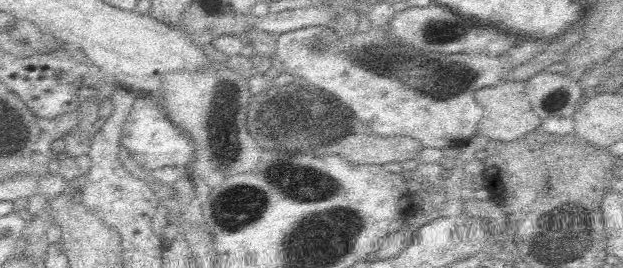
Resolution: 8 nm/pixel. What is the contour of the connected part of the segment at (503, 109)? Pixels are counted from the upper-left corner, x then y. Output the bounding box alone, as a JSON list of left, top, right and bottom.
[475,79,541,141]

